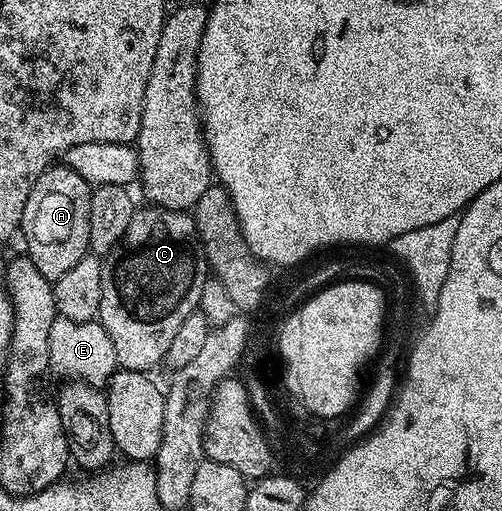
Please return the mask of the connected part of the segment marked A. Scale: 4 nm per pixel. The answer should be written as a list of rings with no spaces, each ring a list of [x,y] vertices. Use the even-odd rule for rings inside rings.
[[[52,164],[38,176],[37,183],[34,184],[30,192],[26,208],[22,214],[20,229],[23,230],[28,241],[27,257],[32,259],[34,268],[42,272],[50,280],[55,280],[58,276],[64,275],[78,260],[82,260],[84,255],[89,253],[88,241],[90,240],[90,196],[93,187],[88,185],[78,172],[74,172],[63,164]]]

